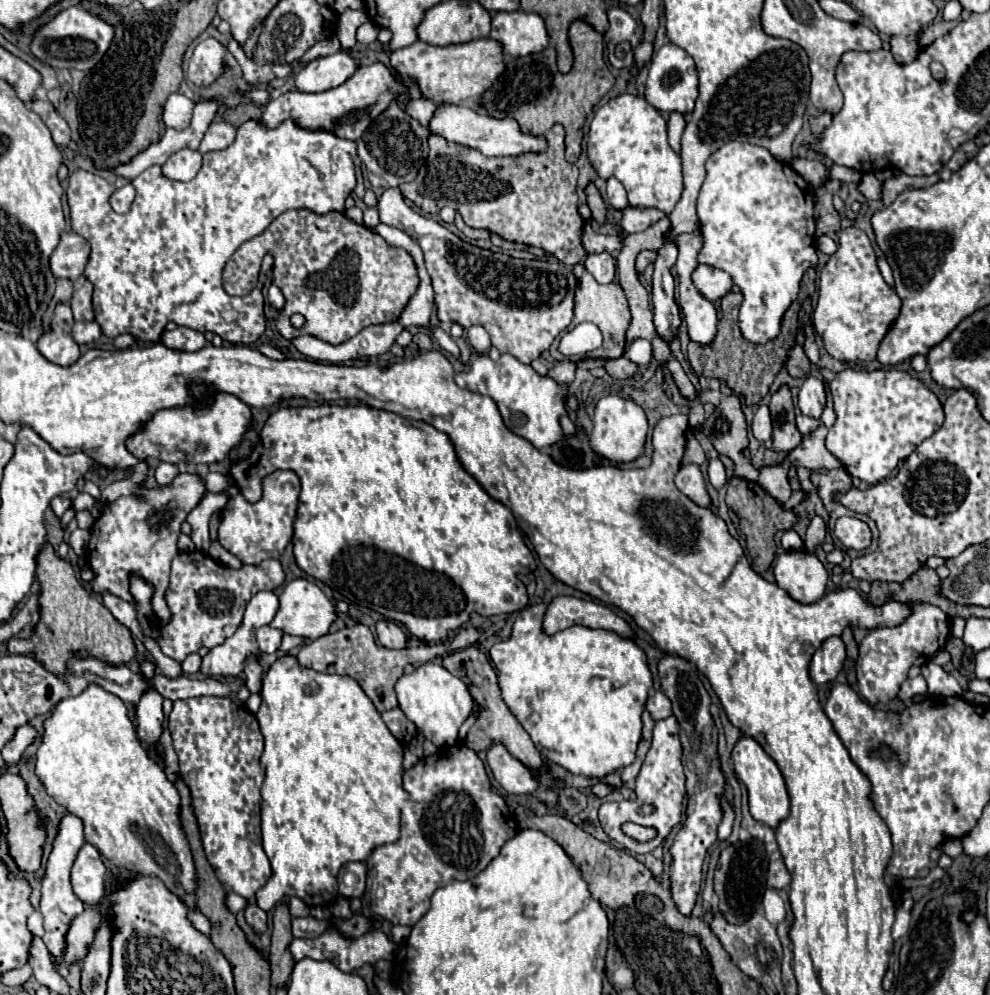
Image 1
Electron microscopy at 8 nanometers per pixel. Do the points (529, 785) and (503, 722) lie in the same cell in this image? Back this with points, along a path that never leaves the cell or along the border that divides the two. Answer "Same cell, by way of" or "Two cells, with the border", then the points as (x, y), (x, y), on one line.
Two cells, with the border (487, 752), (492, 745), (503, 743), (506, 749), (513, 756), (516, 756), (516, 759), (519, 759), (527, 766), (531, 766), (533, 770), (538, 771)

